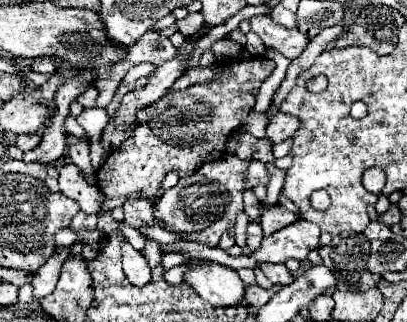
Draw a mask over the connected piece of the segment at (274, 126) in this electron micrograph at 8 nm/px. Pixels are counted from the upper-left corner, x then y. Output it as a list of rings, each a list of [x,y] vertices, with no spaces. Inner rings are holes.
[[[278,112],[270,118],[270,122],[266,126],[266,138],[272,144],[278,144],[278,142],[284,142],[286,138],[290,138],[296,128],[298,128],[298,118]]]

